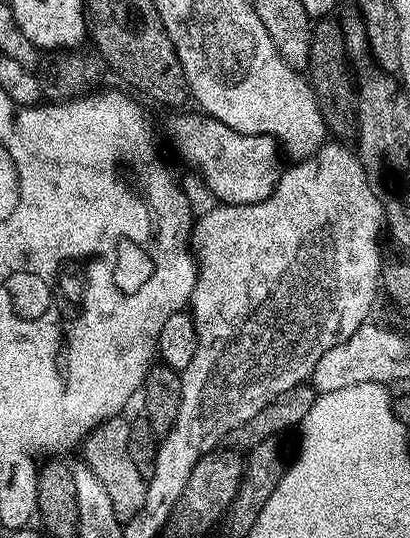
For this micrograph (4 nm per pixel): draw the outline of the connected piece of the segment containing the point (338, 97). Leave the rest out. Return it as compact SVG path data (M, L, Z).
M333 18L318 19L313 24L307 79L313 86L313 93L317 95L317 105L323 114L328 135L333 138L349 138L357 132L355 84L354 81L353 84L349 81L348 66L350 67L340 23Z

